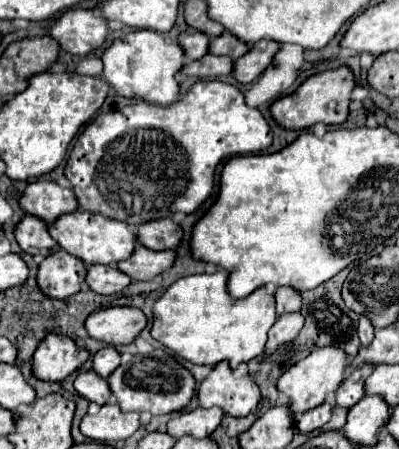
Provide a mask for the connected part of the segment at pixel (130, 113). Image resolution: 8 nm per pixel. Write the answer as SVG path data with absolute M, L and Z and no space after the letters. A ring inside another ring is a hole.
M198 81L190 87L188 93L184 93L176 103L172 105L166 105L166 107L160 107L160 105L150 105L150 103L136 103L136 105L128 105L128 107L122 107L114 113L104 113L104 115L98 115L92 123L86 125L86 129L80 133L74 149L70 151L70 157L68 157L68 163L64 167L64 175L66 179L72 183L72 191L78 199L78 207L80 209L88 209L88 211L94 211L94 213L100 213L100 215L106 215L110 219L118 219L118 221L124 221L128 225L142 225L142 223L148 223L148 221L154 221L154 219L162 219L162 217L170 217L172 213L176 211L182 211L182 213L194 213L210 195L212 195L212 189L214 189L214 183L212 183L212 177L214 177L214 171L216 167L220 165L222 159L228 159L232 155L244 155L244 153L256 153L256 151L262 151L266 149L268 145L272 143L272 131L270 131L270 125L266 123L266 119L262 117L262 113L254 107L248 107L244 103L244 95L234 87L234 85L228 85L228 83L222 83L222 81Z

